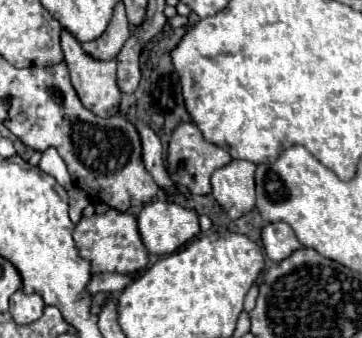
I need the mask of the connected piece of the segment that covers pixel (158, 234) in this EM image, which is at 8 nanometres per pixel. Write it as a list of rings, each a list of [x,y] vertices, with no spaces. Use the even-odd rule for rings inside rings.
[[[172,200],[144,204],[138,230],[150,254],[172,254],[200,234],[198,212]]]

